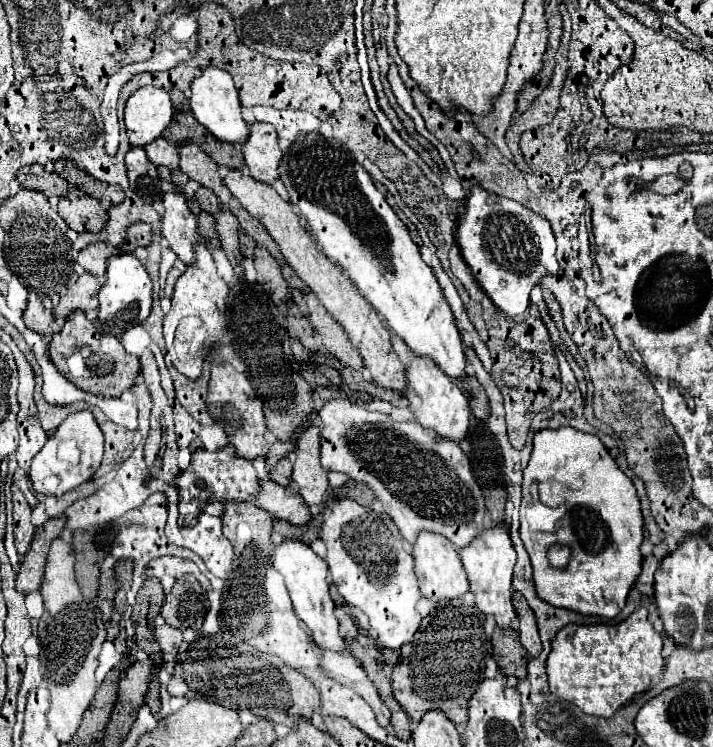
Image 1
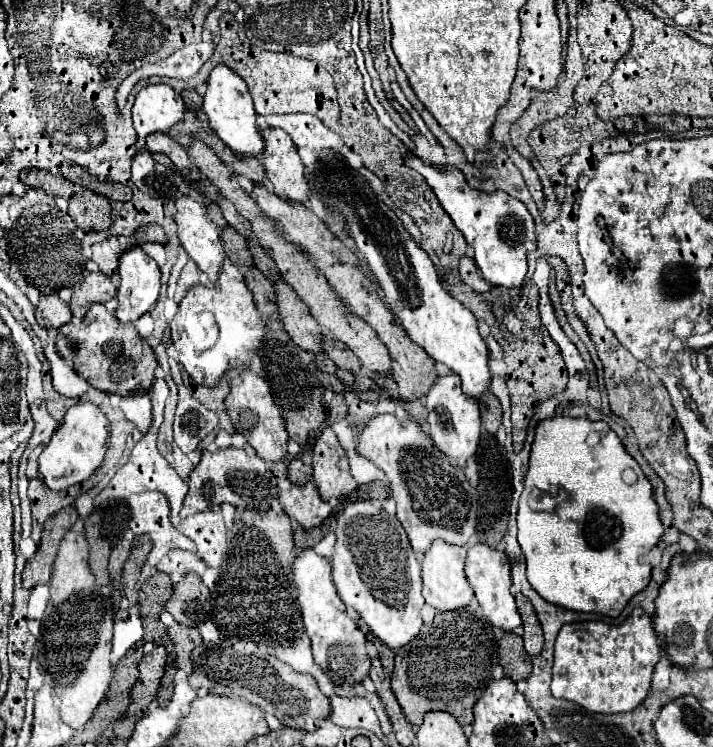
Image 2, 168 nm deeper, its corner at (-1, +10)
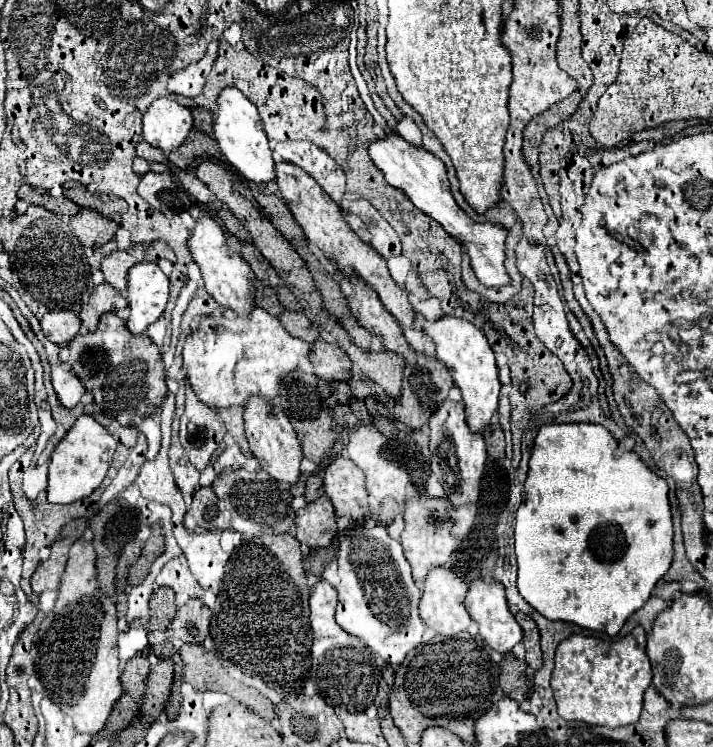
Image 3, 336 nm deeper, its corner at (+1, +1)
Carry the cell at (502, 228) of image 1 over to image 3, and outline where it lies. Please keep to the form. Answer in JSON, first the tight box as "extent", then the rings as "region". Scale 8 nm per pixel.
{"extent":[368,133,510,287],"region":[[[386,133],[384,137],[372,141],[368,145],[368,155],[372,163],[384,173],[384,179],[390,187],[402,191],[416,209],[424,215],[438,221],[452,237],[462,241],[468,247],[468,255],[472,259],[472,269],[480,283],[486,287],[502,287],[510,283],[510,277],[504,267],[504,243],[506,243],[506,229],[494,223],[474,223],[454,201],[446,177],[444,163],[434,157],[424,147],[414,147],[404,141],[398,133]]]}

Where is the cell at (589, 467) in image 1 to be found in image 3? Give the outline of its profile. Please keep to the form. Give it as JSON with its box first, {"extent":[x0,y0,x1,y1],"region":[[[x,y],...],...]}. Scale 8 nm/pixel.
{"extent":[516,423,674,637],"region":[[[562,423],[562,425],[544,425],[540,427],[534,449],[530,457],[530,471],[524,483],[524,501],[516,511],[516,557],[518,557],[518,591],[520,595],[546,619],[550,621],[566,621],[574,623],[578,627],[590,629],[590,631],[602,631],[610,637],[618,635],[626,619],[638,611],[650,597],[654,585],[666,575],[666,571],[672,565],[674,547],[674,525],[672,525],[672,511],[668,501],[668,483],[658,477],[654,471],[648,469],[648,465],[634,453],[626,451],[620,457],[614,455],[616,451],[616,439],[602,427],[594,423]]]}

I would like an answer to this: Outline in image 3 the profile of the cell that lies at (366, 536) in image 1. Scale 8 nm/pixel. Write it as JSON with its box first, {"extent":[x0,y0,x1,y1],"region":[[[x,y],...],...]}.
{"extent":[336,527,426,665],"region":[[[354,527],[344,531],[338,541],[338,609],[336,623],[350,635],[362,639],[386,663],[400,665],[408,651],[422,643],[426,625],[420,621],[420,591],[412,581],[410,563],[402,553],[400,541],[386,535],[386,543],[378,541],[376,529]]]}

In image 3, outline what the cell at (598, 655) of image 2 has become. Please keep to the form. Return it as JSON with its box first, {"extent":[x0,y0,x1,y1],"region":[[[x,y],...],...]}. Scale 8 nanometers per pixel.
{"extent":[550,627,652,727],"region":[[[636,627],[614,643],[598,637],[570,635],[556,649],[556,667],[550,683],[562,719],[604,727],[634,725],[642,711],[644,691],[652,683],[644,629]]]}

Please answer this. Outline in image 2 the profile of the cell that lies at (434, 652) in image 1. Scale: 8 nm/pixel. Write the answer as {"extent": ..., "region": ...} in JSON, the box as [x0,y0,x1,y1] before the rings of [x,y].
{"extent":[392,608,498,726],"region":[[[470,608],[436,612],[434,620],[420,628],[412,644],[396,652],[392,692],[408,722],[420,726],[426,712],[444,710],[460,724],[472,724],[472,706],[492,680],[492,666],[498,664],[496,648],[492,624],[486,618],[478,618]]]}

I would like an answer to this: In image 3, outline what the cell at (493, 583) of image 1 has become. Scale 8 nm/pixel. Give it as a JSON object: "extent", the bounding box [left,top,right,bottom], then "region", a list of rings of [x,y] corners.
{"extent":[464,579,522,653],"region":[[[476,579],[476,581],[470,585],[470,589],[468,589],[468,595],[466,595],[464,605],[466,605],[470,617],[480,625],[480,637],[486,641],[486,645],[488,645],[492,651],[510,653],[510,651],[514,649],[514,645],[522,641],[522,629],[520,629],[520,625],[516,623],[514,615],[512,615],[510,609],[508,609],[508,603],[506,603],[502,585],[498,585],[496,581]]]}

